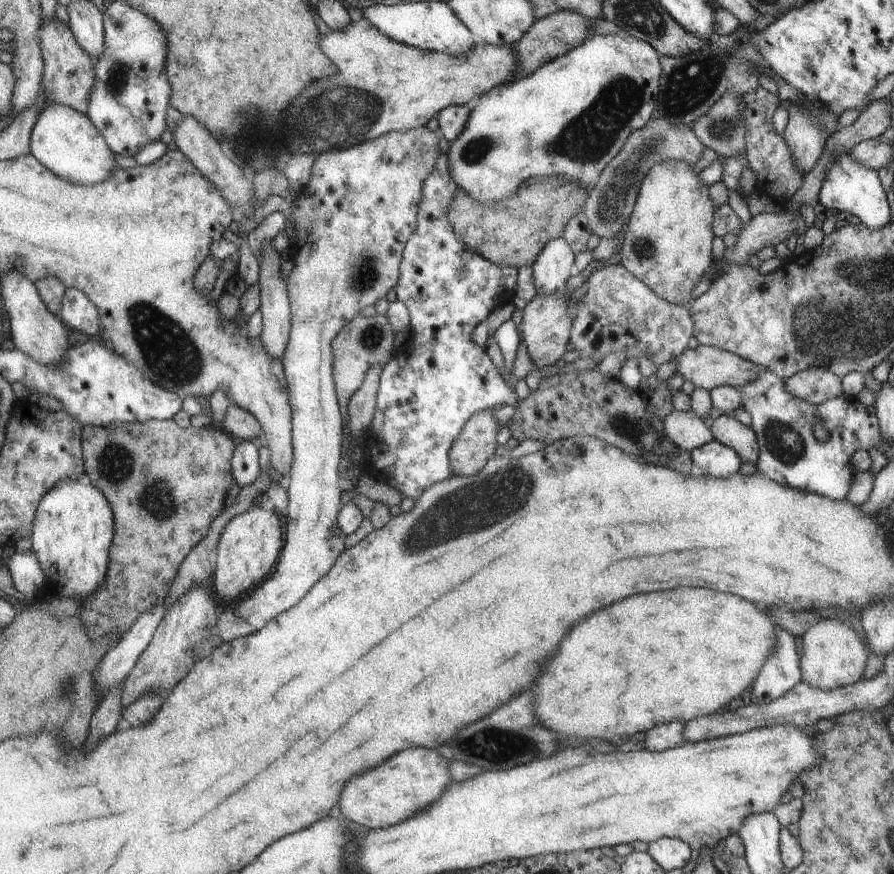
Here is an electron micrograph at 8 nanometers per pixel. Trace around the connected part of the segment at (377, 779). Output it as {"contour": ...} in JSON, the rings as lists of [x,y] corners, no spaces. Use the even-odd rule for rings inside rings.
{"contour":[[[401,750],[401,754],[393,754],[393,758],[387,758],[381,766],[349,778],[345,790],[341,790],[341,802],[337,802],[334,813],[365,828],[382,829],[427,808],[441,796],[451,781],[445,758],[435,750]]]}

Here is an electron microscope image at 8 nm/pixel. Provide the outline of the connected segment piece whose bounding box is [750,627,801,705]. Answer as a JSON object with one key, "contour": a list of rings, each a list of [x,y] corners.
{"contour":[[[776,628],[775,648],[750,688],[751,703],[764,705],[801,681],[800,658],[793,637],[788,631]]]}

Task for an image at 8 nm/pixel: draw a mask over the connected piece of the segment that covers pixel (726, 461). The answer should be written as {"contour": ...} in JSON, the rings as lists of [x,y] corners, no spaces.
{"contour":[[[715,439],[689,451],[691,463],[700,468],[702,476],[725,478],[736,473],[742,463],[736,451]]]}

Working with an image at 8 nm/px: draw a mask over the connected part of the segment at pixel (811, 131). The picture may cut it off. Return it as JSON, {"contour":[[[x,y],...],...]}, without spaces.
{"contour":[[[795,106],[787,108],[788,119],[782,132],[783,139],[795,159],[796,166],[807,172],[818,161],[826,136],[820,127]]]}

